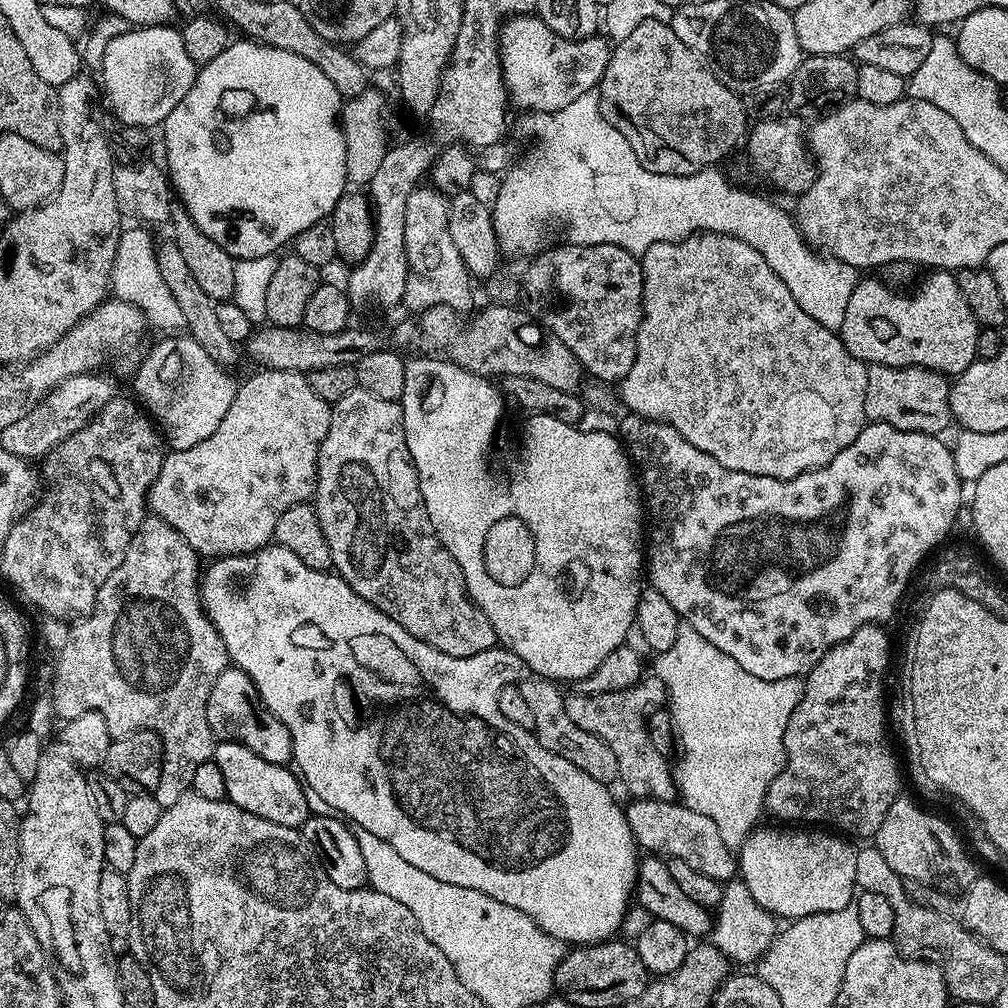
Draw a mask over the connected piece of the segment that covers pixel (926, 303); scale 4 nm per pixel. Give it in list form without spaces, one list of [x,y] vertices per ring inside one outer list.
[[[932,270],[927,275],[909,296],[895,292],[892,289],[895,287],[883,279],[857,279],[854,294],[850,294],[850,303],[846,306],[846,318],[842,318],[842,326],[838,329],[840,341],[854,358],[867,365],[929,368],[949,378],[959,376],[962,370],[966,370],[966,366],[978,359],[978,334],[982,326],[974,318],[970,306],[966,306],[966,298],[962,298],[962,290],[955,275],[948,270]]]

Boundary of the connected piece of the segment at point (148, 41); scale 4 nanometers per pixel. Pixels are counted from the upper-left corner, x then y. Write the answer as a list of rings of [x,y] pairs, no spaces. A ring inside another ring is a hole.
[[[168,24],[136,26],[106,46],[98,71],[102,92],[112,103],[121,125],[142,126],[152,130],[163,125],[164,120],[186,98],[186,90],[194,86],[198,65],[186,54],[180,28]]]

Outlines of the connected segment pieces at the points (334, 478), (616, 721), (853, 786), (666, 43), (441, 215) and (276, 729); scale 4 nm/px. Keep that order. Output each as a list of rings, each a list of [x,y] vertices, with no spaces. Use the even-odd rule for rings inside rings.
[[[357,386],[353,392],[346,394],[346,398],[331,405],[331,410],[330,430],[326,430],[326,438],[322,442],[318,454],[314,507],[318,522],[322,526],[322,534],[330,546],[332,568],[352,587],[354,594],[358,594],[363,600],[370,602],[370,606],[382,610],[382,614],[394,618],[394,622],[398,622],[398,626],[402,626],[402,630],[414,634],[414,638],[426,642],[426,646],[434,646],[434,650],[442,650],[442,654],[450,654],[454,658],[470,658],[470,654],[482,654],[482,650],[497,647],[498,641],[494,634],[494,626],[490,626],[490,618],[486,618],[486,614],[482,614],[482,610],[470,598],[460,563],[453,558],[450,550],[444,548],[444,544],[438,538],[438,534],[430,522],[430,514],[426,514],[426,506],[420,493],[420,479],[416,473],[416,467],[412,465],[410,450],[406,446],[403,408],[395,400],[374,398],[374,394]]]
[[[641,678],[628,689],[596,695],[572,694],[564,702],[566,714],[570,714],[574,726],[582,726],[582,730],[602,738],[602,742],[614,750],[619,783],[624,783],[629,797],[637,800],[676,800],[678,796],[670,764],[668,768],[669,757],[654,750],[654,742],[648,737],[648,717],[661,711],[667,699],[668,691],[661,680]]]
[[[867,624],[850,638],[834,645],[804,680],[804,693],[790,714],[784,731],[784,769],[770,782],[764,807],[780,822],[823,826],[840,834],[875,837],[886,810],[901,795],[900,764],[884,741],[888,720],[884,717],[884,675],[888,672],[888,636],[880,624]]]
[[[648,19],[643,21],[641,25],[635,27],[626,38],[611,49],[608,57],[608,65],[604,71],[604,77],[600,79],[598,85],[598,96],[600,99],[600,111],[604,113],[604,117],[608,119],[618,131],[624,135],[626,142],[630,142],[630,150],[634,150],[634,154],[638,158],[638,162],[646,170],[650,170],[654,174],[670,174],[671,176],[685,176],[686,174],[694,174],[703,168],[710,168],[719,165],[723,156],[728,156],[732,152],[732,147],[736,143],[743,141],[746,136],[746,129],[750,124],[750,117],[744,110],[743,99],[737,93],[728,89],[721,80],[712,73],[712,69],[695,56],[686,46],[686,42],[682,42],[682,38],[678,38],[678,34],[674,34],[671,23],[665,22],[663,19]]]
[[[418,186],[406,202],[406,290],[402,301],[412,314],[435,304],[448,304],[457,312],[467,313],[472,304],[472,280],[467,266],[454,246],[450,234],[449,197],[435,186]]]
[[[229,666],[222,674],[218,674],[218,678],[214,678],[214,686],[210,686],[210,698],[206,702],[206,718],[217,741],[233,740],[242,746],[250,746],[250,750],[254,750],[258,758],[266,758],[266,762],[287,765],[292,760],[290,730],[286,730],[284,723],[260,701],[254,682],[240,668]]]

